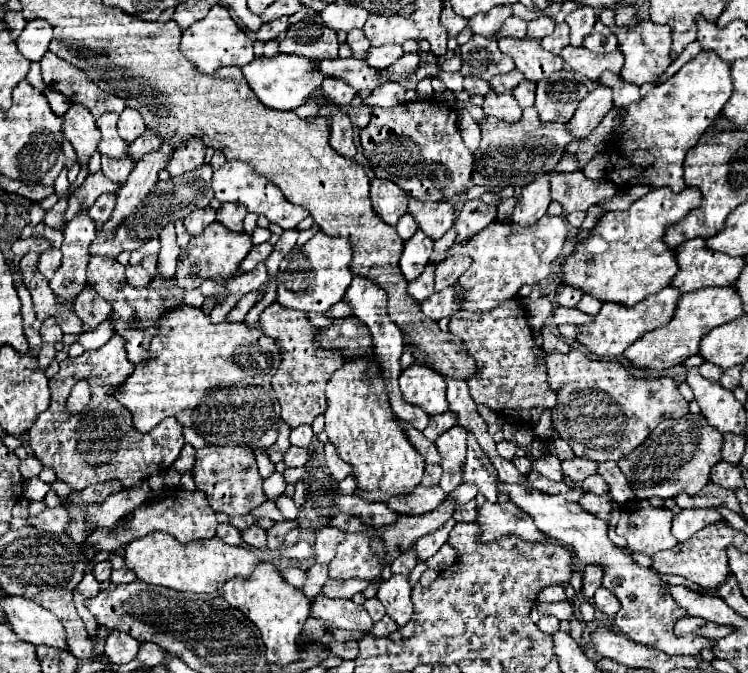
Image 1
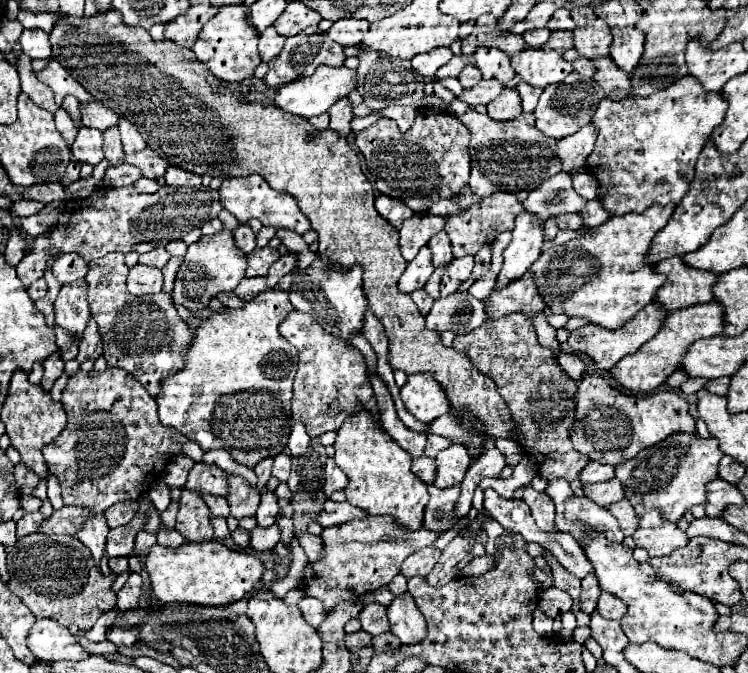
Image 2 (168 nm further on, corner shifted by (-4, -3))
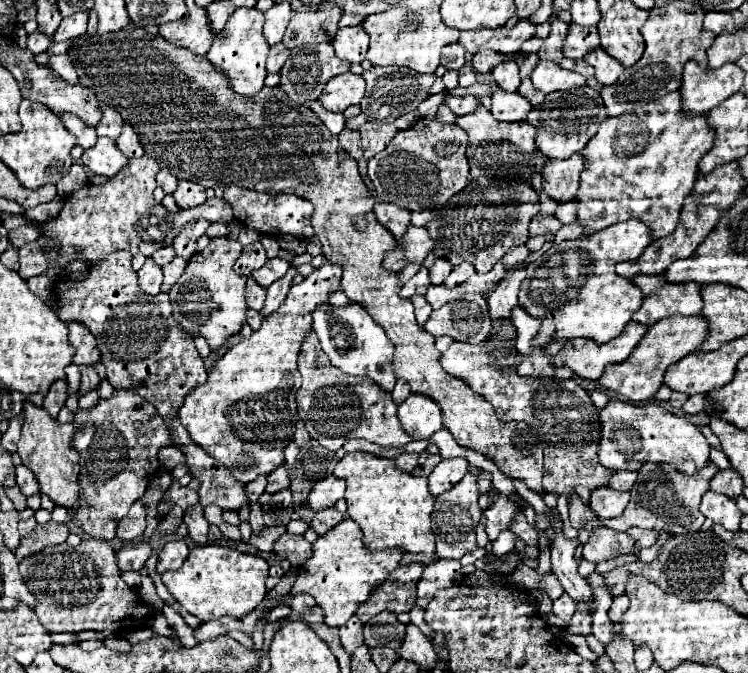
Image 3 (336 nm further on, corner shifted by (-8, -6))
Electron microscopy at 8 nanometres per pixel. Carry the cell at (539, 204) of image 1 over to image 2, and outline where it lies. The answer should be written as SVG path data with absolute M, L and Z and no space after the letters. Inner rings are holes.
M522 211L516 217L516 227L512 231L512 241L504 249L504 265L498 273L496 287L506 285L508 281L522 277L528 267L540 257L544 243L544 223L536 221L532 213Z

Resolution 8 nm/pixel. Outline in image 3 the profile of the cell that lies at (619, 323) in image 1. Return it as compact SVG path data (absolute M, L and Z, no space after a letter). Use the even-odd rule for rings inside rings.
M630 322L616 340L610 340L608 344L594 344L592 340L574 338L568 340L562 350L552 356L552 366L562 368L568 366L576 376L584 380L598 380L604 372L604 366L616 364L626 360L636 344L646 334L646 326Z

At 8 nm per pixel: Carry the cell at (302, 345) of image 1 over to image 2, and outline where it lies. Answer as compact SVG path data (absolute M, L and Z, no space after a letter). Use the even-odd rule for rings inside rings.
M292 311L280 323L280 335L288 339L298 349L298 371L294 377L294 397L292 397L292 421L306 425L310 437L318 437L326 431L336 431L342 421L352 415L354 403L364 403L376 415L376 399L368 381L364 355L352 345L340 345L332 341L312 317L300 311Z

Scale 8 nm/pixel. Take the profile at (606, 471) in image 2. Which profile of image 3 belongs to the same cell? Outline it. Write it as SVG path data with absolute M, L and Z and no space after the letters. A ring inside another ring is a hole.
M620 470L620 472L616 472L616 474L612 476L610 488L614 488L614 490L630 490L636 480L638 480L638 472Z

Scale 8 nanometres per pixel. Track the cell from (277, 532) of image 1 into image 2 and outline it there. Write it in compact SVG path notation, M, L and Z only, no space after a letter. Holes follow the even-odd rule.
M272 525L272 527L256 527L250 531L250 545L256 549L256 551L270 551L274 549L274 545L281 539L281 531Z

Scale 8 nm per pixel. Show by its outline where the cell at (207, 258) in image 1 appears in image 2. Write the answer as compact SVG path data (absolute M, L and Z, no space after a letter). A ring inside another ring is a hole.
M222 229L214 235L204 235L196 243L188 245L188 251L184 255L184 261L176 275L176 285L172 299L174 303L180 303L188 307L190 311L204 309L208 305L208 299L216 297L222 291L234 291L236 285L244 279L248 255L240 253L234 245L234 235L228 229Z

